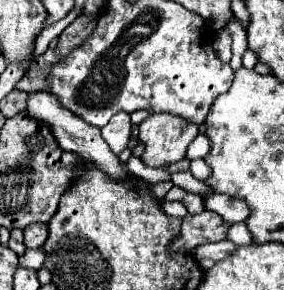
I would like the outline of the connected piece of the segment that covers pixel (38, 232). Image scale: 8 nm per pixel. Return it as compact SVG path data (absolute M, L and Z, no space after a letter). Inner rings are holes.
M35 223L25 228L23 233L26 248L37 249L43 247L48 237L48 228L46 224Z

